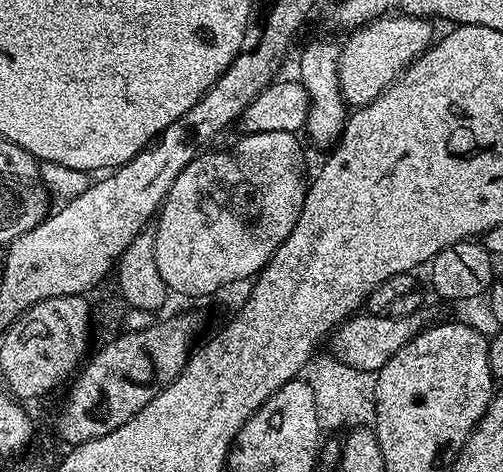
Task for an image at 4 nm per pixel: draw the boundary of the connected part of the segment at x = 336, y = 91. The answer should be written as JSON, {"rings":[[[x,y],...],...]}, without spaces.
{"rings":[[[312,38],[300,50],[300,74],[298,81],[308,93],[308,119],[304,130],[316,146],[331,148],[340,140],[350,113],[349,103],[344,101],[340,87],[340,51],[341,43],[332,38]]]}

